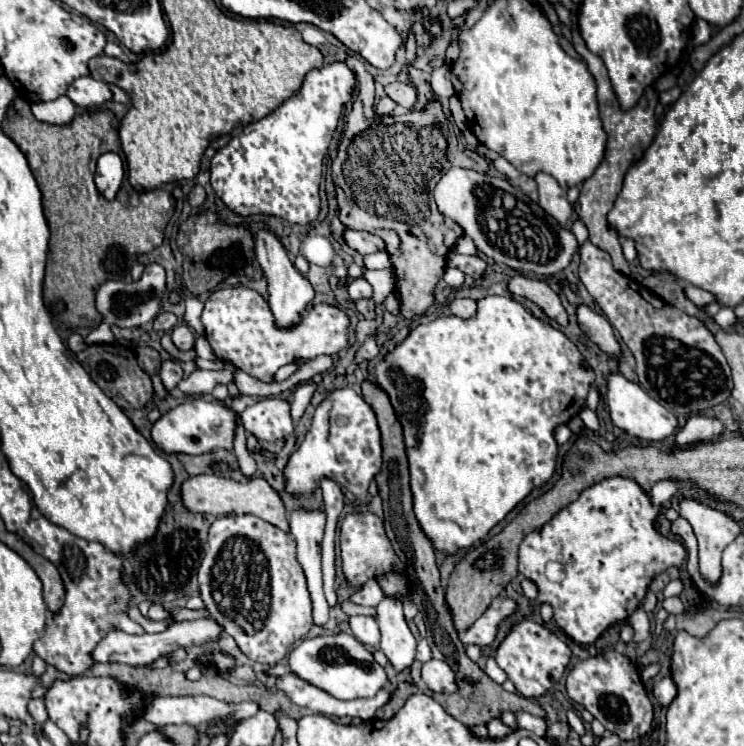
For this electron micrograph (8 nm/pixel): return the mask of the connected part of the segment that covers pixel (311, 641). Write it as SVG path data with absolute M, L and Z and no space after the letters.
M329 634L305 638L299 646L295 646L287 656L289 670L301 680L325 690L337 700L355 700L355 698L371 698L377 690L387 682L385 670L375 662L373 654L351 634Z

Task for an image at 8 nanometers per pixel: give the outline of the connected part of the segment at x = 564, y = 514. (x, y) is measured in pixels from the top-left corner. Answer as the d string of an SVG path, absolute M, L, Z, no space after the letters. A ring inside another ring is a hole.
M607 478L555 514L539 530L525 536L519 546L519 572L539 588L537 604L553 604L557 626L579 644L593 644L611 624L631 616L639 608L655 574L669 566L681 566L685 548L661 536L654 521L661 504L671 499L677 482L657 482L645 492L635 480ZM557 560L565 568L563 582L545 578L545 564Z

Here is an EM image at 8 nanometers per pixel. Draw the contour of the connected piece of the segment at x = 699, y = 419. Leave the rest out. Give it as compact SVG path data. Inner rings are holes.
M693 414L687 418L685 426L679 428L675 446L685 448L695 442L707 442L709 438L715 438L719 432L723 432L723 422L715 416L703 416L703 414Z

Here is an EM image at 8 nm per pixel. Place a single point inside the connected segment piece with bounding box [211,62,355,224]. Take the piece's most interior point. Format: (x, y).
(273, 166)

